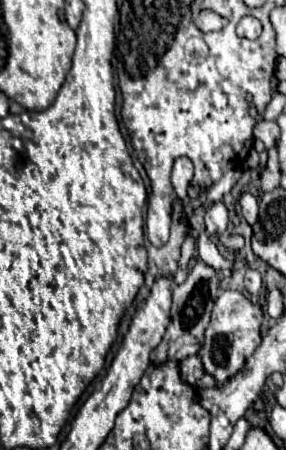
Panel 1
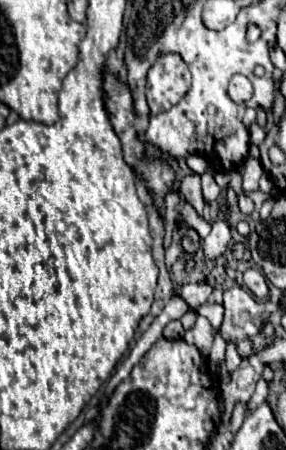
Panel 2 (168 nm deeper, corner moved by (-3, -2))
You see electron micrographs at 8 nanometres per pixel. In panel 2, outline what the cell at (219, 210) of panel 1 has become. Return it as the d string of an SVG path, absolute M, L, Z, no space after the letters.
M218 219L212 225L210 235L206 239L202 239L204 257L210 259L210 261L214 261L214 259L222 257L228 251L228 245L230 245L230 227L226 225L226 221Z

